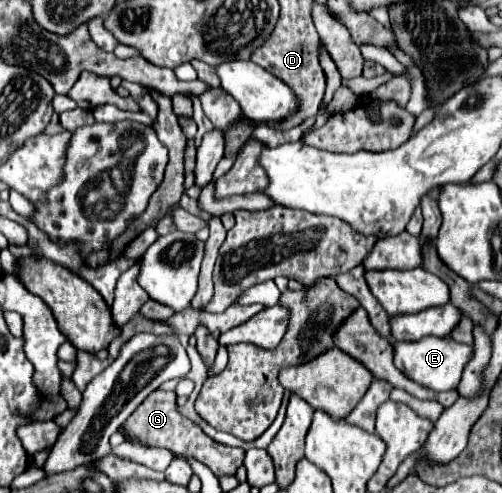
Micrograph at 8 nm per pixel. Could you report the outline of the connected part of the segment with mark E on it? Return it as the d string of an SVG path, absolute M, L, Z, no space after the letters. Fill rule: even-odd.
M424 337L420 341L396 341L394 343L394 365L412 381L426 385L434 391L450 391L458 387L464 365L468 363L472 345L454 341L452 337Z

